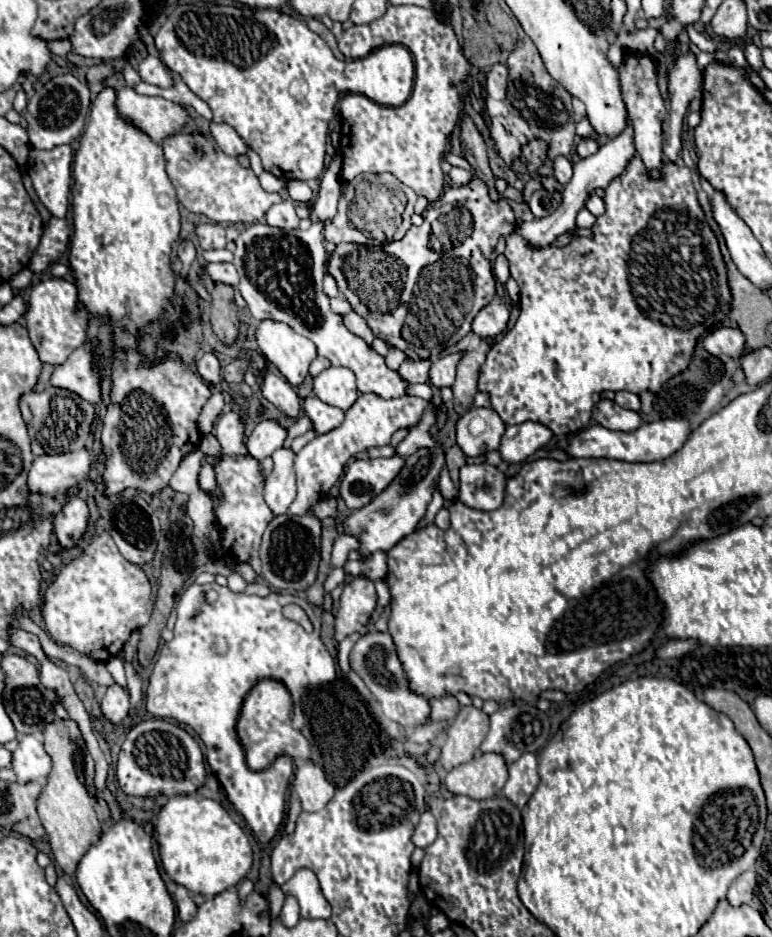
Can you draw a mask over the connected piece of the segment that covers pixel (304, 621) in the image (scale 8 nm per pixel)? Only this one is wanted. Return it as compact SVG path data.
M285 605L285 607L283 607L283 615L285 615L287 619L299 623L305 631L311 631L311 629L313 629L313 627L311 627L311 621L309 621L307 615L305 615L305 611L303 611L301 607L297 607L297 605Z

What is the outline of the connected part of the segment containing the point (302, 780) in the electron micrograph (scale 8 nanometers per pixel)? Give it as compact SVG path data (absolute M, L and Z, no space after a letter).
M299 763L291 793L301 801L303 811L321 811L333 797L335 789L327 781L323 769L315 763Z

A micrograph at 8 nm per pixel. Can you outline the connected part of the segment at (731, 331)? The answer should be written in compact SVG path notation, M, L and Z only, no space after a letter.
M717 327L713 333L703 337L703 347L719 357L719 355L727 355L737 359L739 353L743 351L745 345L745 337L737 327Z

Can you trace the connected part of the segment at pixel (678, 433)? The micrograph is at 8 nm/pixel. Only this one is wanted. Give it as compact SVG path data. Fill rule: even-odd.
M661 419L653 423L643 423L637 431L631 431L631 433L611 431L601 425L591 425L573 437L565 453L569 457L605 457L605 459L619 459L619 461L629 461L629 463L663 461L671 457L677 449L681 449L687 437L689 437L689 427L685 419Z

